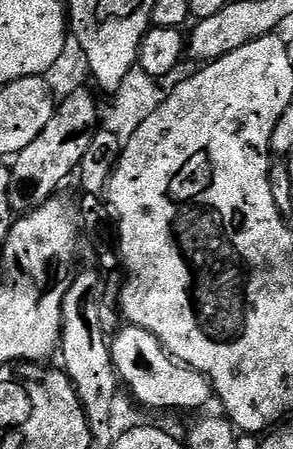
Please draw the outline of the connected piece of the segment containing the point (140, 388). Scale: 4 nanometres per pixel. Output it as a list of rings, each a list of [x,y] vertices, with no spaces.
[[[125,326],[125,329],[111,340],[113,365],[122,385],[133,391],[133,396],[149,408],[201,408],[214,395],[211,381],[202,374],[173,359],[165,347],[142,328]]]

